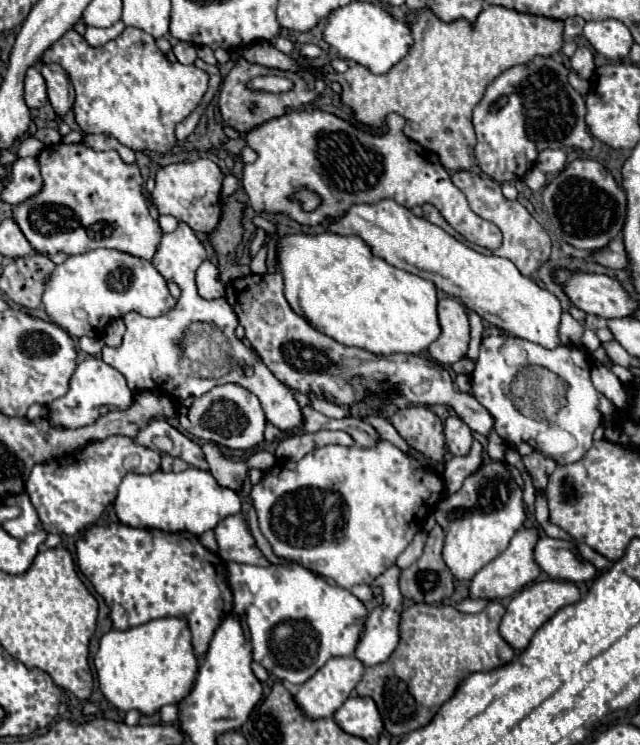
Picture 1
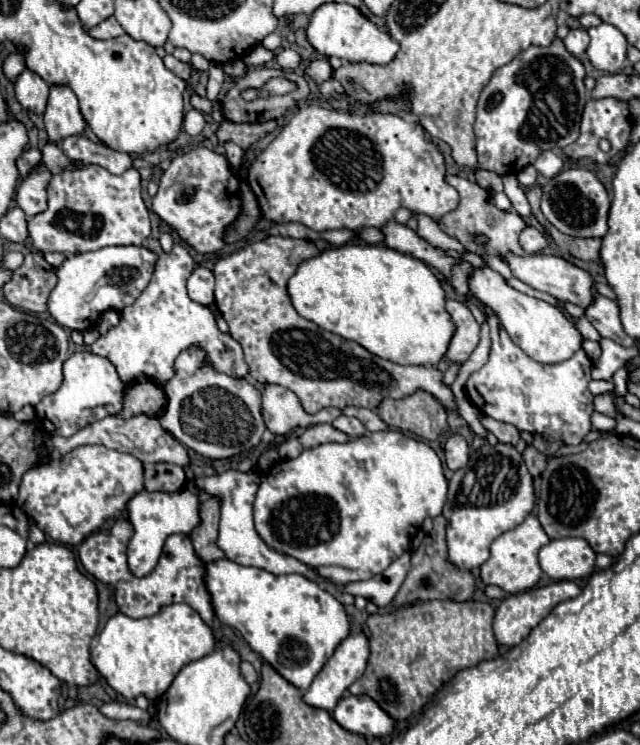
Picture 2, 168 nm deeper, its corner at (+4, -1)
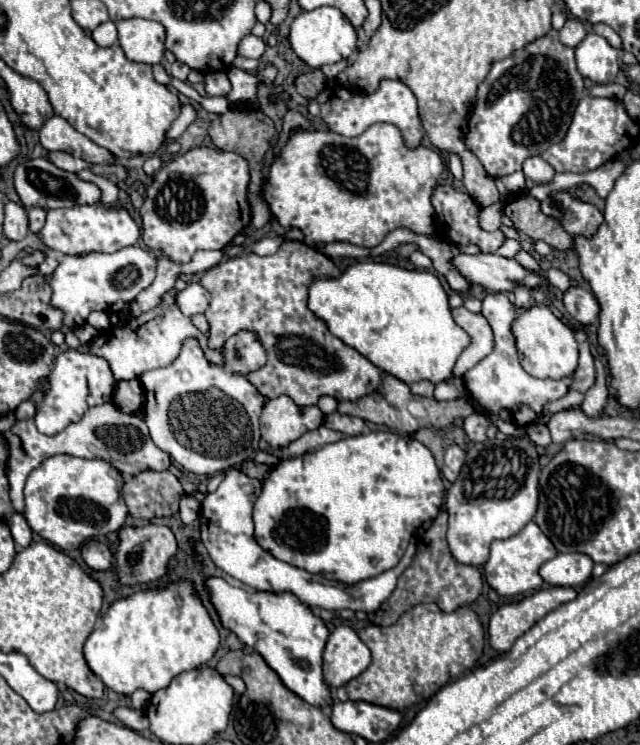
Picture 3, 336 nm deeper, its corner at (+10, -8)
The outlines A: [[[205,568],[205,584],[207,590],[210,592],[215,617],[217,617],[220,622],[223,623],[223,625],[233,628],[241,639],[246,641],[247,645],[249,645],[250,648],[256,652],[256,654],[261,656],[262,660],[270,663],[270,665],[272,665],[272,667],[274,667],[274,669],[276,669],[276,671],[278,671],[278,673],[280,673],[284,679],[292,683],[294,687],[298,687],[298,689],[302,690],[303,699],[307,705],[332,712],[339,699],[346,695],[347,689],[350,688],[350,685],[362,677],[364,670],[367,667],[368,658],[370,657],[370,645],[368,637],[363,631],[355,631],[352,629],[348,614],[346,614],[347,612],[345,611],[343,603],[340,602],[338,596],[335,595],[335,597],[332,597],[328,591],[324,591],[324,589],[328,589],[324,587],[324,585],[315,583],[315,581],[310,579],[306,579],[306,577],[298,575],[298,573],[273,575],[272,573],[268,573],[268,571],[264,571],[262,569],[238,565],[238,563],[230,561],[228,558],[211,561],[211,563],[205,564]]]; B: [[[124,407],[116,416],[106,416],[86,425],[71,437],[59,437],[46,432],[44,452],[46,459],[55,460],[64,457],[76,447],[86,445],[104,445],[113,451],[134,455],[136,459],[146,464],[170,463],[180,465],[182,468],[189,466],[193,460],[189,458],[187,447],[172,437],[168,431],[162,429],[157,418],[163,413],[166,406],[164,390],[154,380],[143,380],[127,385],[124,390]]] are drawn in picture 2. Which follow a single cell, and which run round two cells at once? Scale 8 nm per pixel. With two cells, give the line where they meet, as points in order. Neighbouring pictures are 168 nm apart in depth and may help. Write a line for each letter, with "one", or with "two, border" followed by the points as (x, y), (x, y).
A: two, border (352, 629), (335, 647), (304, 692)
B: two, border (118, 415), (128, 417), (142, 413), (156, 418)

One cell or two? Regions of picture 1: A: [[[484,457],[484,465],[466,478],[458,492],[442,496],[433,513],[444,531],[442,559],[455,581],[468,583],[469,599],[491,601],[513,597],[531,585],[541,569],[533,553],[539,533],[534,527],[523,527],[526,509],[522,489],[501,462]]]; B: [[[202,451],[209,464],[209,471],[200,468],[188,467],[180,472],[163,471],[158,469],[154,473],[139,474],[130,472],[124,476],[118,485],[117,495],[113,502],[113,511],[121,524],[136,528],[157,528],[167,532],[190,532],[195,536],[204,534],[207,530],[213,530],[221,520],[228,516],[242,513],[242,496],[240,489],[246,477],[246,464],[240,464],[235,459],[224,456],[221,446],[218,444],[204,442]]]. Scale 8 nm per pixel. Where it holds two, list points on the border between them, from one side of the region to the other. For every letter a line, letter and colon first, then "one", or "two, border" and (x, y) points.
A: two, border (522, 527), (513, 535), (505, 548), (467, 582)
B: two, border (209, 470), (211, 475), (221, 485), (238, 491)

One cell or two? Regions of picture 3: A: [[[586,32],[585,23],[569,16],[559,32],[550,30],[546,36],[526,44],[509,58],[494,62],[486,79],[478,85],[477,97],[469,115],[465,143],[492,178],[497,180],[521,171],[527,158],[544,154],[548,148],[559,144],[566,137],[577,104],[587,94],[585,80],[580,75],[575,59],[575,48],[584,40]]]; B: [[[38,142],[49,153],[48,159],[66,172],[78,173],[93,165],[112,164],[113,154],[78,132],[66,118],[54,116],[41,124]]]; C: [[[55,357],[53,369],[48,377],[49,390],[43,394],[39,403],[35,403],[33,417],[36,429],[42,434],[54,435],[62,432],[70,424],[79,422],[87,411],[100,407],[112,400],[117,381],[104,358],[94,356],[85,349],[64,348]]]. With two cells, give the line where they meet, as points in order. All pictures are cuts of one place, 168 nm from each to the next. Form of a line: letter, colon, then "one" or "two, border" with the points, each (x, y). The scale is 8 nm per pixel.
A: two, border (559, 32), (558, 39), (565, 46), (574, 49)
B: two, border (48, 152), (52, 150), (68, 151), (92, 163)
C: one

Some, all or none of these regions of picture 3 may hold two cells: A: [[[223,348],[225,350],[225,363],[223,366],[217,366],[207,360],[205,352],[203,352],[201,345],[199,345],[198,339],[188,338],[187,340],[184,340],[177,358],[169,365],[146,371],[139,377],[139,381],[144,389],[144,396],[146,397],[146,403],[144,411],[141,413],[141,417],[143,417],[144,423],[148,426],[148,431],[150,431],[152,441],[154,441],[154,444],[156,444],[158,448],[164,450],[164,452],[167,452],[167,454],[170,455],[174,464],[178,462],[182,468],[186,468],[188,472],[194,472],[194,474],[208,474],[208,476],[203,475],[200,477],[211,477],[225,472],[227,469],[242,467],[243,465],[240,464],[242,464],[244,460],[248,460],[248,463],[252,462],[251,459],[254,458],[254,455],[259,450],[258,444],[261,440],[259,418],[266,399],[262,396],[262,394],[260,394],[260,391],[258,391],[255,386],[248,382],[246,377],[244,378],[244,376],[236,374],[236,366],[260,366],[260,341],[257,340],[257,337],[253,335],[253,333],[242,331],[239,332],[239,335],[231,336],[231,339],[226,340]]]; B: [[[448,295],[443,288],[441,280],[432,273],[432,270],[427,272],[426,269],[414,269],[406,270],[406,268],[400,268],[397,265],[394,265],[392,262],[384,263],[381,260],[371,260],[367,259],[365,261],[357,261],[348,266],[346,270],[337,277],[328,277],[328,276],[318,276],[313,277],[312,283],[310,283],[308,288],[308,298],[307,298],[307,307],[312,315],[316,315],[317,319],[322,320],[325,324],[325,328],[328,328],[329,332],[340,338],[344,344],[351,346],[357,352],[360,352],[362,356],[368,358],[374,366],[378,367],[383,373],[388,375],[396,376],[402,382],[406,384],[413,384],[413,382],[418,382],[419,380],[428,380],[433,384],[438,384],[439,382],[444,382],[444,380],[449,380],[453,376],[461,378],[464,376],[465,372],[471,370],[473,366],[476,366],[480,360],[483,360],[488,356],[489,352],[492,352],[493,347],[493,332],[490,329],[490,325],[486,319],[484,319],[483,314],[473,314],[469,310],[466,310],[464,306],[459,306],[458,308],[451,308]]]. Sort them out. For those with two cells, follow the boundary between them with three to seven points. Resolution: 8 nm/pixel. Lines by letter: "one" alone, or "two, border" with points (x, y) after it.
A: one
B: two, border (451, 308), (452, 319), (469, 338), (469, 343), (457, 356), (453, 364), (453, 375)

